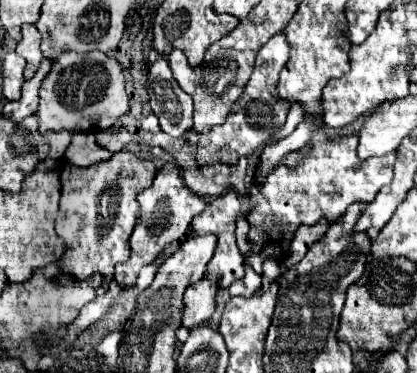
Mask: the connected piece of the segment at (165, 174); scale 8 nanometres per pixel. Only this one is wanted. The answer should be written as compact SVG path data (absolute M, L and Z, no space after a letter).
M162 168L152 186L144 192L138 194L138 202L140 202L140 214L138 214L138 224L132 232L132 238L130 238L130 246L132 246L132 254L128 258L128 262L120 264L114 278L118 280L120 286L132 286L136 284L138 280L138 274L144 266L148 266L158 254L160 250L164 250L170 242L174 240L180 240L182 236L186 236L188 232L188 226L192 222L192 218L196 214L200 214L200 210L204 210L204 206L208 204L204 196L192 192L190 188L186 188L182 176L180 176L180 170L178 168Z

